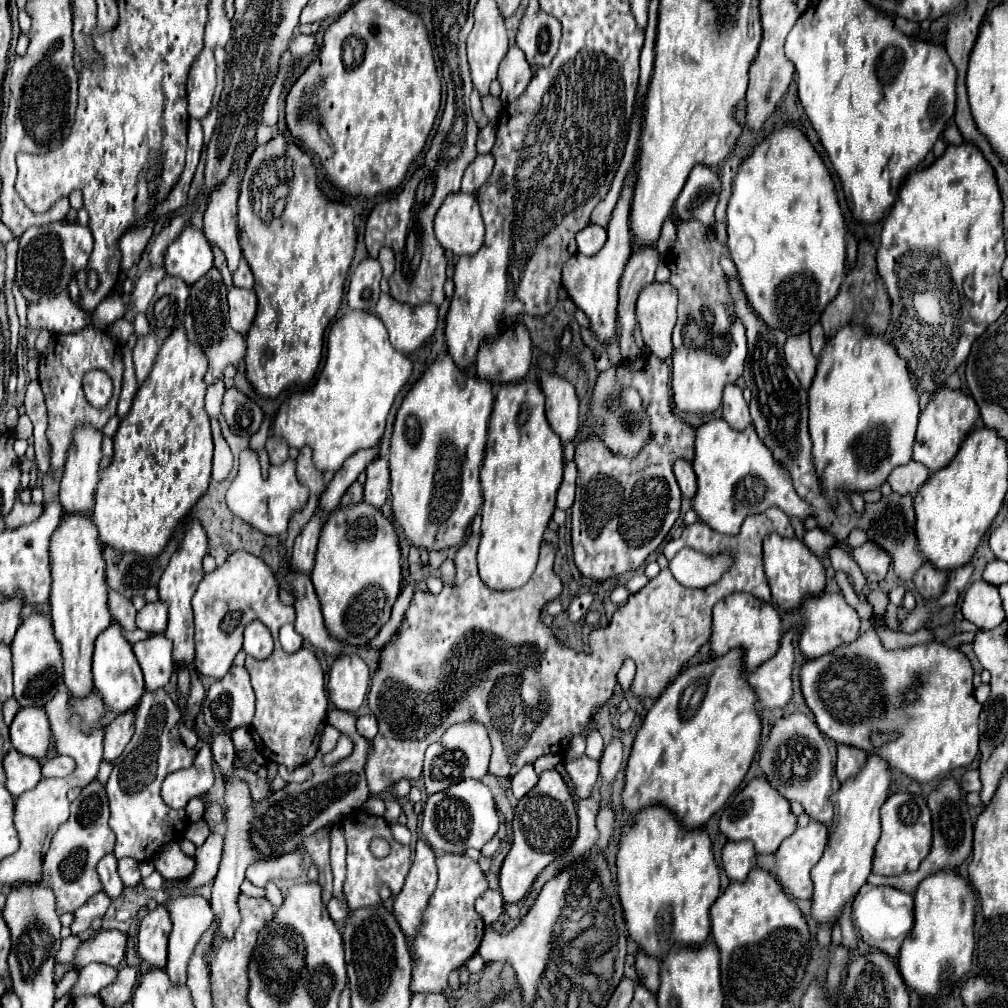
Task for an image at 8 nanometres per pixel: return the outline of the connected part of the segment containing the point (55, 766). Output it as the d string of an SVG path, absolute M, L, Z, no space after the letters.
M52 756L42 764L42 776L46 778L64 778L74 770L74 760L70 756Z

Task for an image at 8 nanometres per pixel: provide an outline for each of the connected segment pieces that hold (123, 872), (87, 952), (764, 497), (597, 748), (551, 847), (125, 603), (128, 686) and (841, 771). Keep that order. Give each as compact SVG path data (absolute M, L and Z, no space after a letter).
M124 858L124 860L118 860L118 872L120 872L120 878L126 886L134 886L140 882L140 868L138 868L138 862L132 860L132 858Z
M98 930L94 936L84 940L74 956L74 968L86 966L94 960L118 966L126 952L126 934L120 930Z
M716 418L710 422L704 422L696 430L696 442L694 442L694 472L698 478L698 492L692 498L692 506L698 514L698 518L708 524L710 528L722 532L722 534L736 534L740 532L740 526L746 516L760 514L768 506L782 508L788 516L798 516L804 520L810 514L810 506L796 494L788 472L772 458L772 452L766 448L766 444L756 436L756 430L750 426L742 432L732 430L730 424L724 418Z
M590 730L588 736L586 736L586 754L592 758L592 760L598 760L602 756L602 750L604 750L604 740L600 736L598 730Z
M556 768L542 772L540 782L526 796L520 798L512 826L514 826L514 842L500 870L500 890L505 904L522 900L530 890L532 882L536 880L536 876L552 860L564 854L570 848L572 840L576 838L578 832L576 802Z
M112 588L108 590L108 608L112 618L126 630L134 630L134 618L136 618L136 608L132 606L132 602L126 596L120 596L118 592L112 592Z
M116 622L108 630L104 630L96 640L92 672L94 672L94 688L96 688L96 692L100 692L104 704L112 712L124 714L124 712L136 708L136 704L140 704L142 694L146 692L142 668L132 652L132 644L122 636L122 628Z
M838 746L838 762L836 762L836 776L840 782L846 782L848 778L856 776L862 766L866 764L868 754L860 748L852 748L852 746Z

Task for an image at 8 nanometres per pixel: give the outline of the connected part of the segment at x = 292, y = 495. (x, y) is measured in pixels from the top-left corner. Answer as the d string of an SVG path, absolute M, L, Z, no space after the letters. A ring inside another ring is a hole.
M244 450L240 454L240 468L238 474L234 478L234 482L228 488L226 494L226 502L228 508L234 512L236 518L244 520L246 524L250 524L252 528L264 532L264 534L284 534L288 520L292 516L292 512L304 508L304 504L308 502L308 488L300 486L296 480L296 462L294 460L286 460L280 466L270 466L268 472L262 472L260 466L260 458L254 450Z

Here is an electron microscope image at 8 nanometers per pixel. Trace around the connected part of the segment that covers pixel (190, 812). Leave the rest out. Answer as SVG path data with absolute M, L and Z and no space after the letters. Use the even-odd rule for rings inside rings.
M196 796L196 798L192 798L192 800L188 802L188 806L186 806L186 816L188 816L190 822L200 820L200 818L204 816L204 802L200 800L200 796Z

